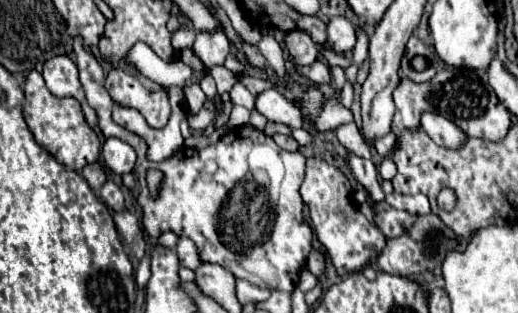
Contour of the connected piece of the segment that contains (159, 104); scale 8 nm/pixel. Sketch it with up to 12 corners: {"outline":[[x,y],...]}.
{"outline":[[113,67],[105,79],[111,99],[165,127],[171,107],[165,89],[149,89]]}

